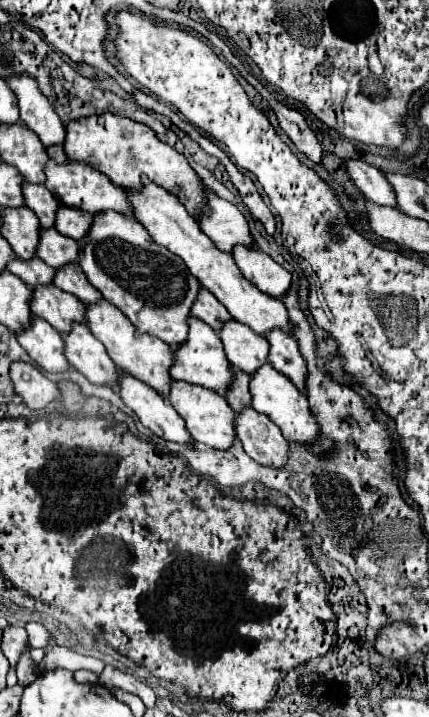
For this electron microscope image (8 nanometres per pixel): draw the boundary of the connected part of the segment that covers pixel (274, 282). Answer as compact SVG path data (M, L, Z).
M234 248L234 260L248 282L252 282L260 292L282 298L288 294L292 286L292 274L276 264L268 254L260 252L258 248Z

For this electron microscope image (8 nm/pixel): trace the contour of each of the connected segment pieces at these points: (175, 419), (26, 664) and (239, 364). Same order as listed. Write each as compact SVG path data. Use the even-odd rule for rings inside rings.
M118 370L118 374L120 374L118 394L122 396L124 404L136 412L136 416L146 428L150 428L156 436L164 440L194 446L186 422L162 396L158 396L158 392L154 392L148 384L142 384L132 376L126 376L126 372L122 370Z
M30 646L24 649L16 666L18 683L22 686L27 686L32 683L38 675L36 672L37 665L29 655L30 649Z
M236 320L224 324L220 332L220 340L226 348L226 356L230 364L250 376L254 376L256 370L268 360L268 352L270 352L268 340L254 334L248 326Z

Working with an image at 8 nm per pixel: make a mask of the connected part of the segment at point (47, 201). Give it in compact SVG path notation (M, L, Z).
M24 184L24 200L30 210L36 212L40 218L42 228L54 228L56 226L56 212L60 202L52 196L52 192L46 186L40 184Z

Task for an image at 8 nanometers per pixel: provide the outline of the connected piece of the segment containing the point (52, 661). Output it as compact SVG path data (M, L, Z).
M50 646L46 650L44 660L38 664L38 670L50 672L50 670L58 670L58 668L64 668L64 670L86 668L86 670L92 670L94 674L100 676L104 670L104 664L92 656L84 656L74 650L68 650L66 646Z

